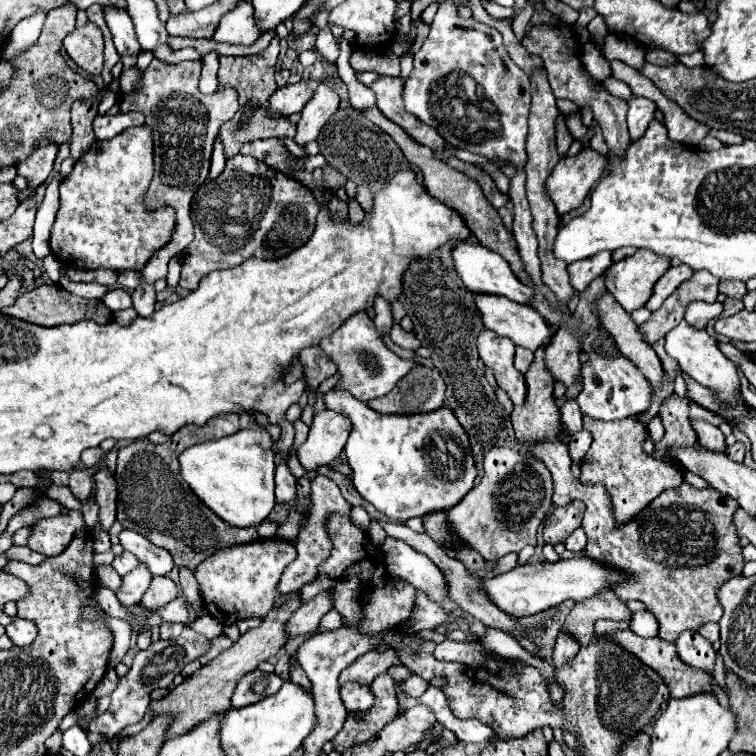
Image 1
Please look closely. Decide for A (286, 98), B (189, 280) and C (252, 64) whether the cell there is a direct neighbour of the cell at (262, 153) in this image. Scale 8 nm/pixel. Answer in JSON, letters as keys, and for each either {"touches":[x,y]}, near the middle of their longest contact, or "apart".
{"A":"apart","B":{"touches":[261,161]},"C":{"touches":[257,139]}}

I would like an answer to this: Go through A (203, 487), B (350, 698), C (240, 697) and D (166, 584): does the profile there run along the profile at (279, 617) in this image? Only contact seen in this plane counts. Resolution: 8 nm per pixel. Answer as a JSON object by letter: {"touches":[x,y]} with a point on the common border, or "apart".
{"A":"apart","B":"apart","C":{"touches":[237,685]},"D":"apart"}

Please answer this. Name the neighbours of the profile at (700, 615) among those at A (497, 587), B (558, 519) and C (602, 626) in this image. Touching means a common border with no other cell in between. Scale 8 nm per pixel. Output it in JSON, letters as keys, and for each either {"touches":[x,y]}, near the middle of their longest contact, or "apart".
{"A":{"touches":[607,567]},"B":{"touches":[572,502]},"C":"apart"}

